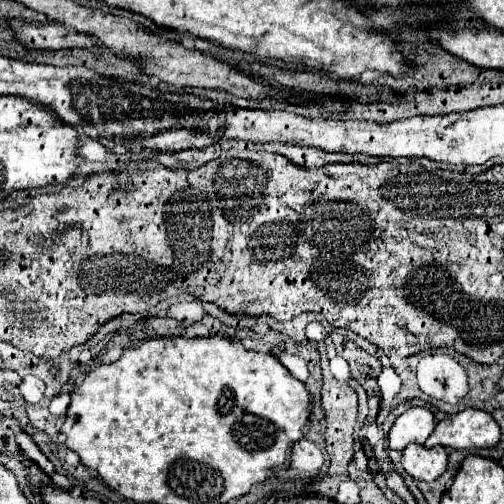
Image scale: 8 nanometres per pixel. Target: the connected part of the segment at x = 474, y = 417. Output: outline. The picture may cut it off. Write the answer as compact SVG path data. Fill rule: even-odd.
M463 409L455 415L441 419L425 441L425 447L451 447L451 449L471 449L471 447L495 447L499 443L497 421L481 409Z

